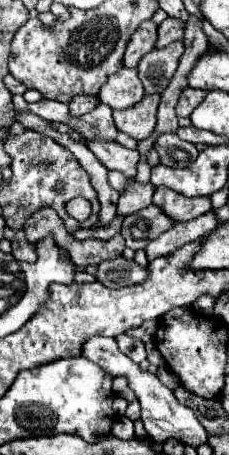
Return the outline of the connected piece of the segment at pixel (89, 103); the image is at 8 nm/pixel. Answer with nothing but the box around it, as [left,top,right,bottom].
[68,95,98,117]

